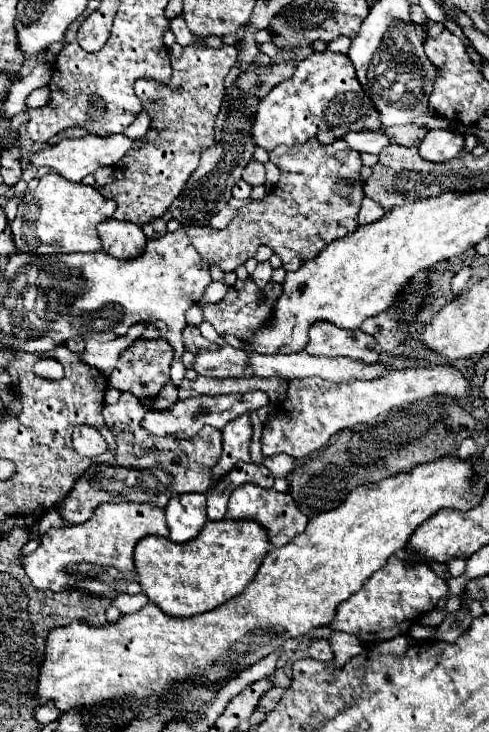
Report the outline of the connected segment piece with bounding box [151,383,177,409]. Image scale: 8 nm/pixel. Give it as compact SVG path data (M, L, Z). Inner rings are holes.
M167 383L159 395L159 399L155 401L155 405L151 409L165 409L165 407L171 407L173 403L177 401L177 387Z

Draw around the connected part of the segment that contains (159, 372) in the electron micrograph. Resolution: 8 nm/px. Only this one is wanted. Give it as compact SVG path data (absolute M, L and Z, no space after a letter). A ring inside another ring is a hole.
M137 339L131 347L127 347L121 353L115 369L109 375L109 383L111 383L111 387L115 387L119 391L129 391L139 399L153 397L169 381L169 363L171 361L173 361L173 349L165 339L157 339L157 341Z

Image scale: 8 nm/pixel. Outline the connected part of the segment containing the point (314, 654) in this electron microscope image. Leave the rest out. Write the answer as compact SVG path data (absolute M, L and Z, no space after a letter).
M319 639L319 641L313 641L313 645L309 647L309 655L311 659L317 659L317 661L331 661L333 659L333 649L327 641Z

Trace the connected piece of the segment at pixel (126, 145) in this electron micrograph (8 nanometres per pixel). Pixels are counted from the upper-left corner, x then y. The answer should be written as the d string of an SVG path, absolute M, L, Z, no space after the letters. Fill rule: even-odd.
M85 135L81 139L63 139L59 141L57 145L53 147L47 147L47 149L41 149L33 155L29 155L25 159L25 165L23 167L49 167L53 169L55 173L59 173L61 177L65 177L67 181L81 181L85 175L91 175L97 167L103 167L103 165L115 165L131 147L135 147L137 141L125 137L125 135L111 135L111 137L97 137L97 135Z

